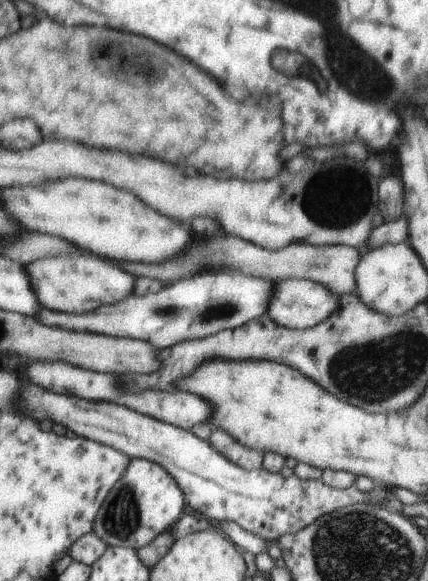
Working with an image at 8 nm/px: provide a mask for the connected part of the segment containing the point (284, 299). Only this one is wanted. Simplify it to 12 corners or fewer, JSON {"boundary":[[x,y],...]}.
{"boundary":[[280,280],[266,314],[292,329],[342,310],[340,295],[312,280]]}

